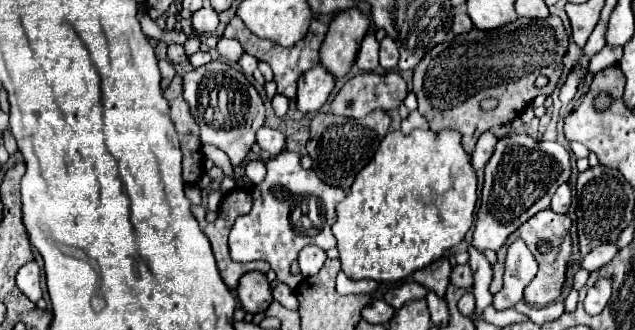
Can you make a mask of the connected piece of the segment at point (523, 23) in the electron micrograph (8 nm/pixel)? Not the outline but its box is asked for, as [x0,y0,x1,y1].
[412,16,568,154]

